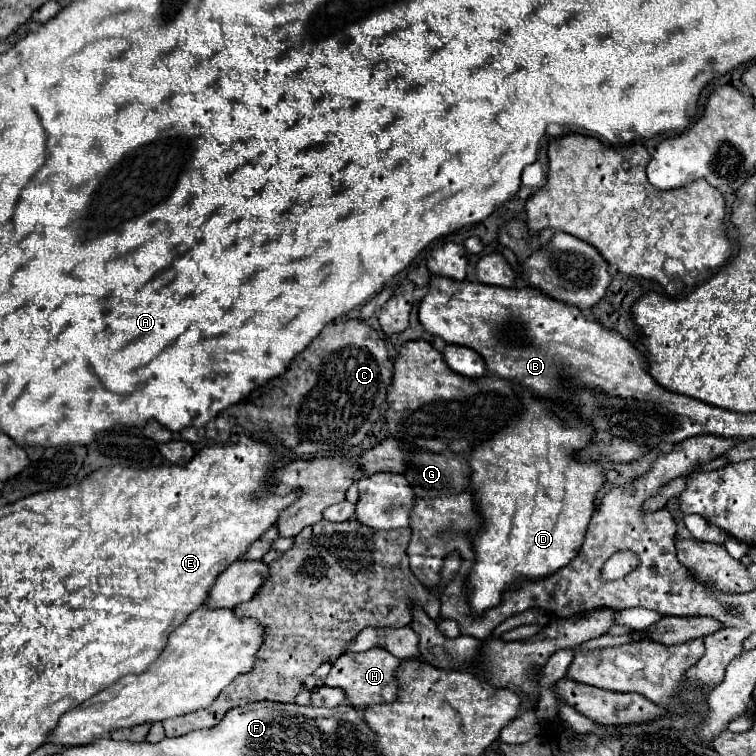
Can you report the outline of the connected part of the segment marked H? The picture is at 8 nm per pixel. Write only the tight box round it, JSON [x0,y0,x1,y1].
[324,647,404,707]

